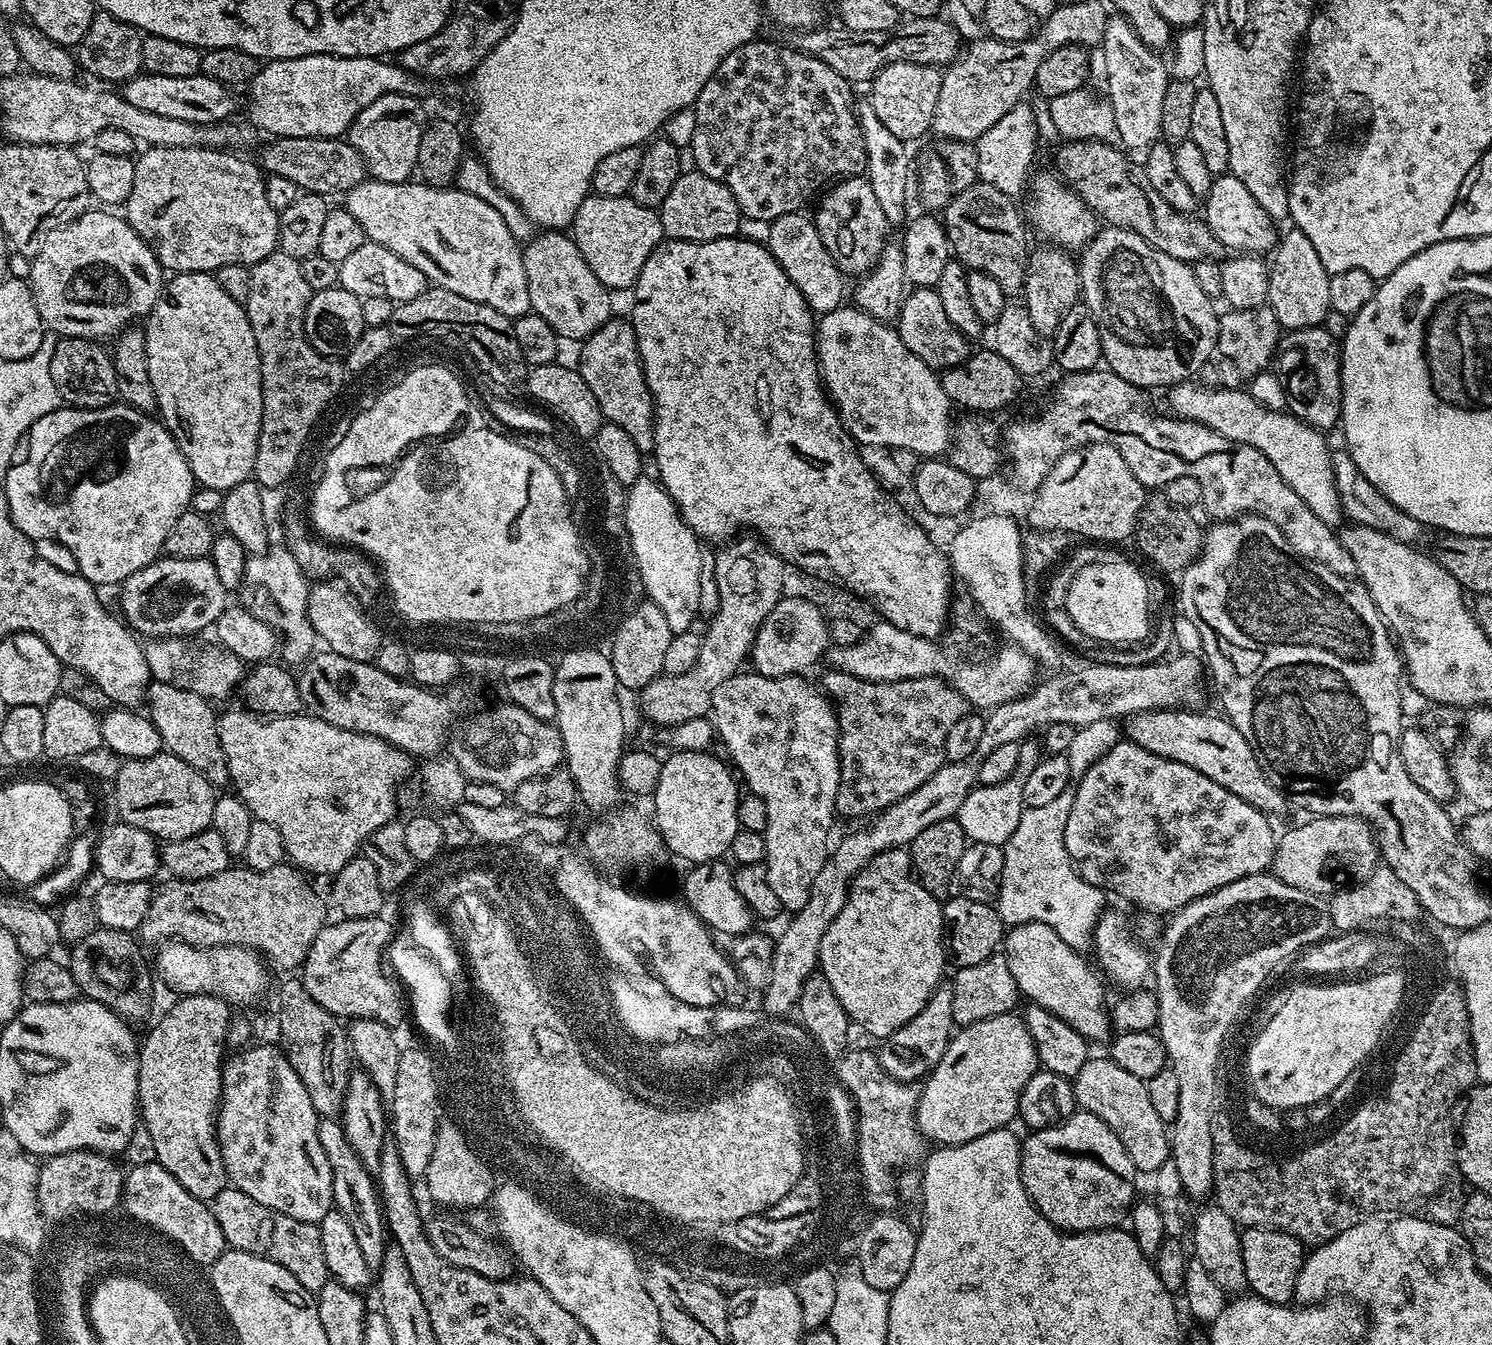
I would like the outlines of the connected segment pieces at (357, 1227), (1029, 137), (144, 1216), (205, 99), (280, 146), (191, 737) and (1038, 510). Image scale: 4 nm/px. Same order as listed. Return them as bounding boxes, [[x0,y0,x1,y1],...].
[[318,1119,386,1269],[974,102,1036,198],[123,1163,226,1266],[122,74,236,124],[258,136,368,198],[146,682,228,786],[1028,444,1146,540]]

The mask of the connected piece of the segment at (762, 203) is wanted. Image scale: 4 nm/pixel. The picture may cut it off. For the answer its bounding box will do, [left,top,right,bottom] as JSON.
[690,38,867,222]

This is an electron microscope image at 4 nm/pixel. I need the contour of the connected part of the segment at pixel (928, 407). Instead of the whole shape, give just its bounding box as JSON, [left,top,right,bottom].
[816,306,954,458]

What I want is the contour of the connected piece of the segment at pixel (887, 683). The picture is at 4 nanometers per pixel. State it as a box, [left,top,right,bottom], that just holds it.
[822,670,970,816]

